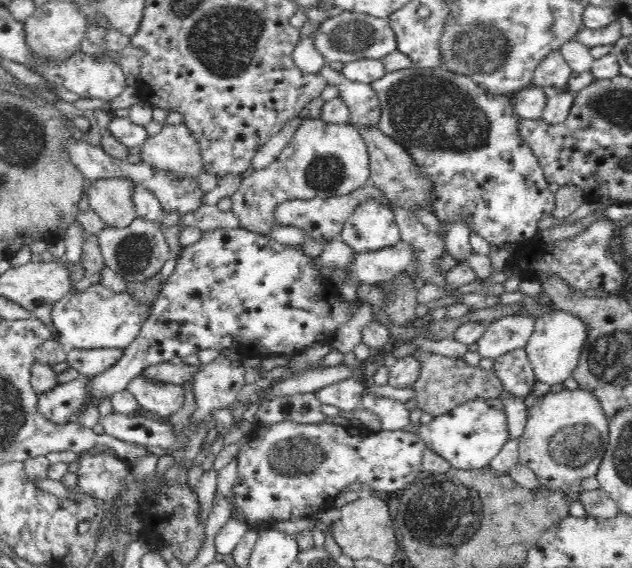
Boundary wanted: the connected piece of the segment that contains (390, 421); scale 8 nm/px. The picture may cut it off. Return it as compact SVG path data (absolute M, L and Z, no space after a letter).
M364 394L361 407L377 414L385 430L397 430L410 424L409 407L406 403L388 397L373 397Z

